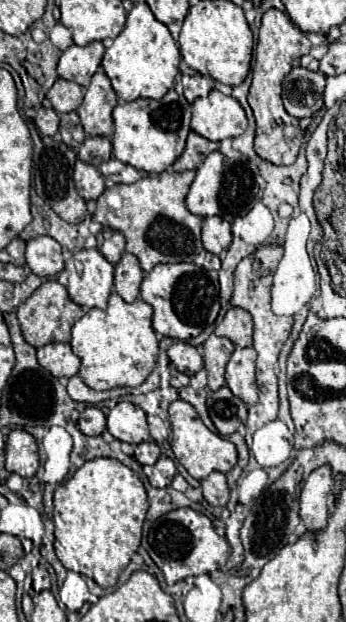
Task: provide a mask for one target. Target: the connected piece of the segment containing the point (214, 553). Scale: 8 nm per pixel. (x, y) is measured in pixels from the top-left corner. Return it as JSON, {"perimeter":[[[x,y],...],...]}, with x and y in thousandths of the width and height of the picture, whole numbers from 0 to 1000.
{"perimeter":[[[558,817],[494,820],[448,836],[431,852],[431,894],[471,920],[488,942],[540,926],[610,923],[621,916],[639,916],[662,897],[662,887],[662,871],[621,855],[610,836],[592,826],[564,823]]]}

